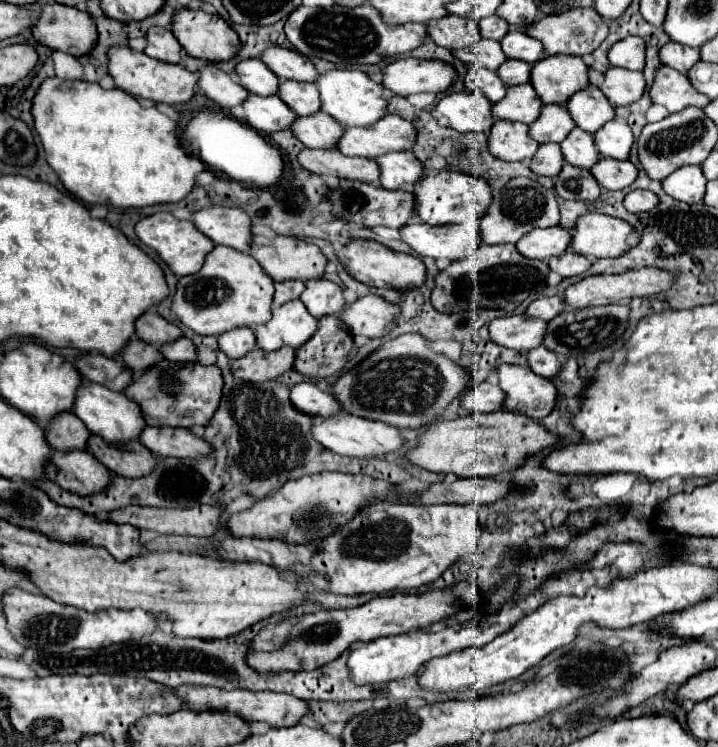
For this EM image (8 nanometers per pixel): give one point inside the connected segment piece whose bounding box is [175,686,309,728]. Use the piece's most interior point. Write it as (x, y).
(278, 710)

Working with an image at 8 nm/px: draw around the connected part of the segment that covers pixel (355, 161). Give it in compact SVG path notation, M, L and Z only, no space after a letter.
M303 148L297 154L297 162L313 174L333 174L339 178L351 178L361 182L377 182L379 178L379 170L373 160L361 156L349 158L343 156L339 150Z

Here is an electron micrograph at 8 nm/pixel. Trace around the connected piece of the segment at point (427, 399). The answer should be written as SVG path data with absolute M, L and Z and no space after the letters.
M403 334L403 336L397 336L389 342L385 342L381 348L371 352L363 362L359 362L353 370L345 372L333 384L333 398L341 404L343 412L349 412L353 416L381 420L395 428L421 428L421 426L437 420L439 414L443 412L443 408L451 400L455 400L463 390L467 390L469 382L471 382L471 374L457 362L445 358L443 354L429 350L423 336Z

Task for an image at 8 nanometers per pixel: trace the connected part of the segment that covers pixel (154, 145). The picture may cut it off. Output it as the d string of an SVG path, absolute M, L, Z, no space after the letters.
M45 78L33 96L33 126L45 150L47 164L57 172L69 194L87 204L113 204L119 208L143 208L161 202L179 202L195 186L195 176L205 164L189 156L177 142L177 122L161 114L155 106L141 108L139 102L123 90L103 90L85 80Z

